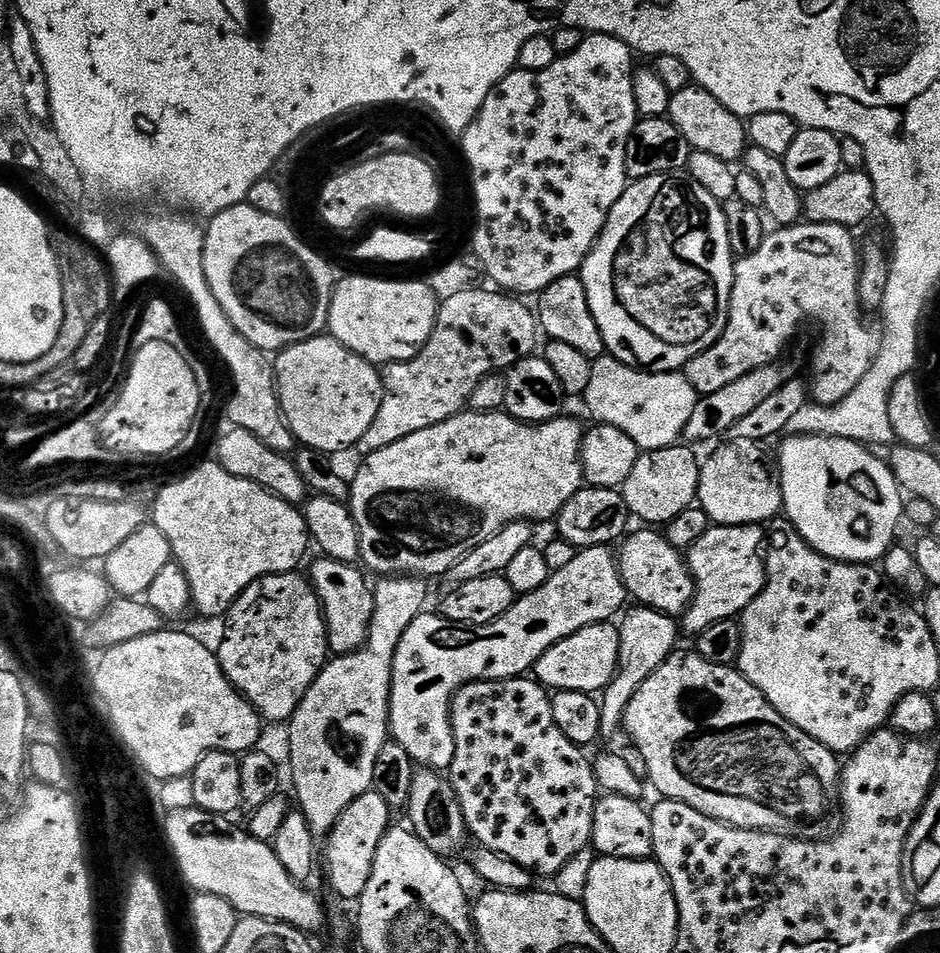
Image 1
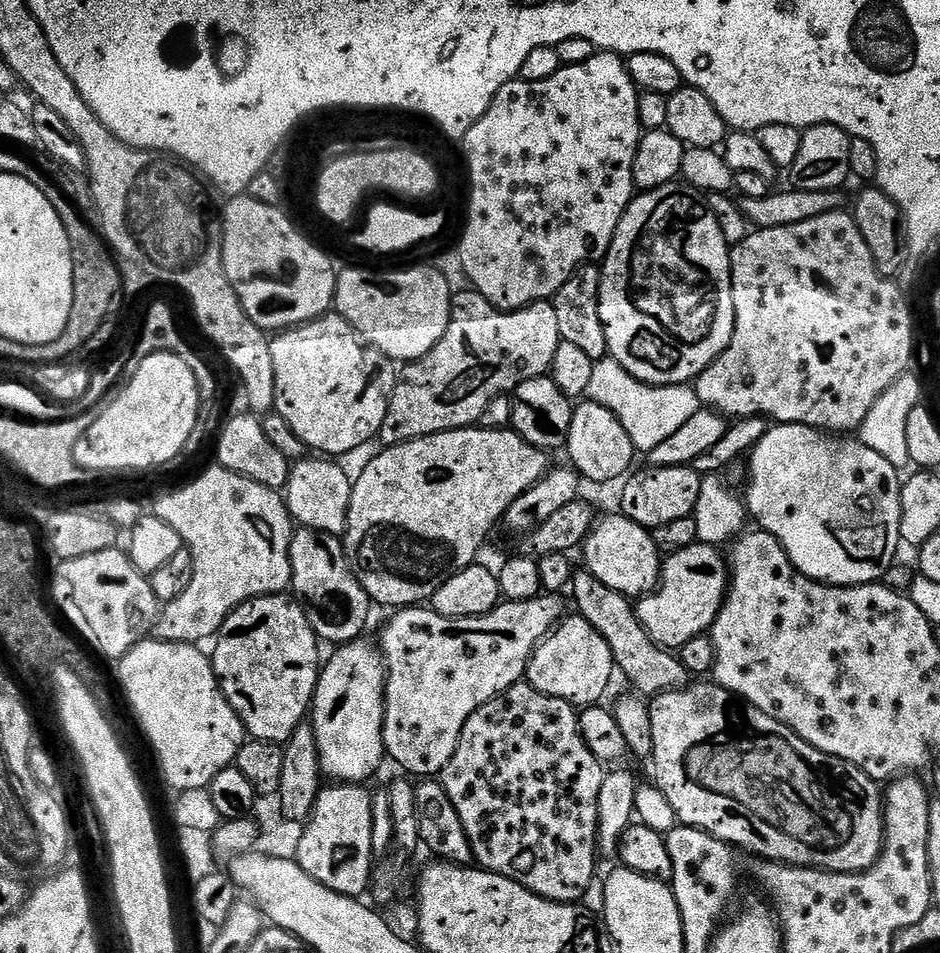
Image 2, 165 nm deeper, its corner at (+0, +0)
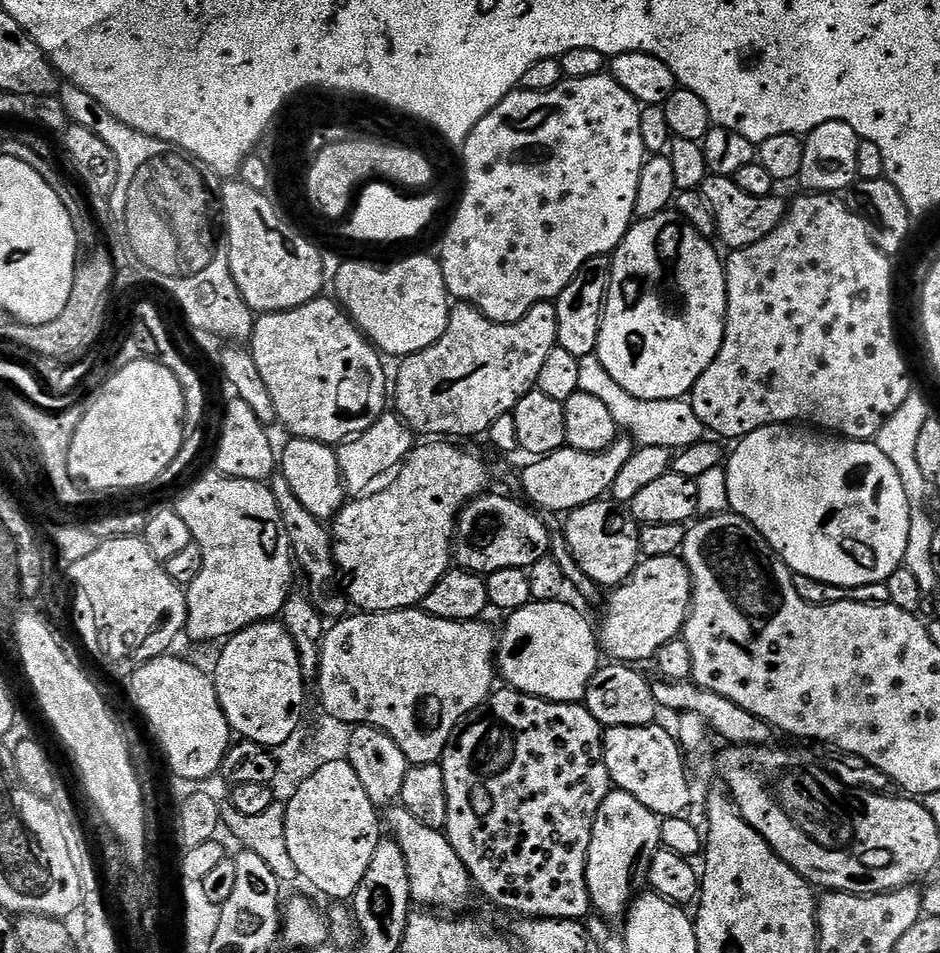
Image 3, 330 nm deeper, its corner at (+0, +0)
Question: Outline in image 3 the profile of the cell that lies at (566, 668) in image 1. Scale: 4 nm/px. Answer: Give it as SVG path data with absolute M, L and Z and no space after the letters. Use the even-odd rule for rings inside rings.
M567 599L554 602L538 602L522 606L517 612L511 613L504 624L504 633L498 636L498 651L496 663L498 676L507 687L518 692L525 692L528 696L537 696L543 700L553 700L559 704L581 703L594 678L596 671L602 667L602 649L598 643L598 632L592 624L575 608L568 604Z

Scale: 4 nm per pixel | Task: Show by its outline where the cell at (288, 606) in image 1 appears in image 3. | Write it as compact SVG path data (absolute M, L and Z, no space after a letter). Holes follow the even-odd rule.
M263 620L260 624L251 624L238 634L223 641L220 657L216 660L214 683L218 702L228 719L228 727L237 737L253 740L263 748L277 749L295 732L301 731L300 719L304 716L304 691L306 685L302 678L302 666L298 662L298 650L284 629L283 623L276 620Z

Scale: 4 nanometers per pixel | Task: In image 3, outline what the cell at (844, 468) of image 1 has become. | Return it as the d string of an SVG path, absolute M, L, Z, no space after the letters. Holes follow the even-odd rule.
M771 424L762 430L754 430L735 445L736 448L726 460L729 488L729 509L750 522L760 531L762 538L774 549L777 556L792 569L797 577L805 576L808 580L817 580L820 584L833 584L836 588L864 588L867 584L880 584L888 580L896 571L901 571L906 554L906 542L910 538L910 502L906 498L906 486L898 478L898 470L874 442L850 440L847 438L829 438L815 431L803 432L803 427L791 424Z

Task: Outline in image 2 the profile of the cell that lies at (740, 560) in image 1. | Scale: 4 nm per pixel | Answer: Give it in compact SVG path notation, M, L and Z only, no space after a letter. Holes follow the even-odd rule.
M691 544L663 561L656 591L635 605L637 617L660 648L679 650L690 638L703 636L711 629L728 597L729 583L730 565L725 553L715 544Z

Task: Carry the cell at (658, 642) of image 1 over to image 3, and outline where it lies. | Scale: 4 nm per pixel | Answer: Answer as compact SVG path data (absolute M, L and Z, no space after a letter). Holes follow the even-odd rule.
M619 790L609 791L594 818L586 866L588 893L592 899L592 908L599 915L605 918L623 917L632 901L647 885L650 862L662 846L660 821L661 817L646 810L646 806L642 806L642 802L630 794Z

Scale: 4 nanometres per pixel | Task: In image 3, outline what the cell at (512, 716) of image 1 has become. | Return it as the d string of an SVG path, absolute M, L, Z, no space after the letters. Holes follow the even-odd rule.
M507 686L493 691L492 695L479 704L470 715L464 716L462 722L450 734L450 742L442 757L442 767L446 778L447 826L445 835L454 846L458 858L466 866L469 877L477 889L484 891L484 896L492 904L505 908L508 912L517 912L517 917L534 920L579 920L583 921L592 908L592 899L586 882L586 866L590 838L594 830L594 818L608 797L613 787L610 774L606 770L604 757L604 728L590 714L583 704L559 704L553 700L543 700L537 696L528 696Z

